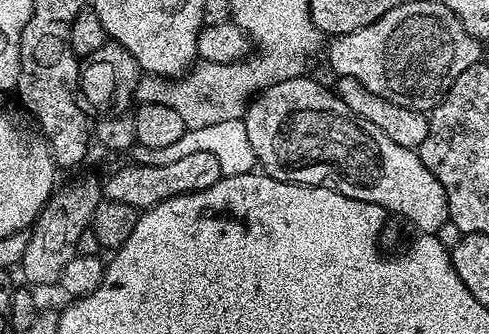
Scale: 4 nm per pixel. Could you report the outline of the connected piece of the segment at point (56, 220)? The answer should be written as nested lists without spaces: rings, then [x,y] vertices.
[[[78,178],[70,182],[66,187],[55,189],[46,207],[38,214],[30,230],[28,248],[24,252],[24,260],[20,267],[20,273],[27,278],[29,285],[54,286],[60,280],[68,260],[72,260],[78,253],[80,235],[91,229],[94,221],[94,213],[98,203],[103,201],[104,195],[99,179]]]

